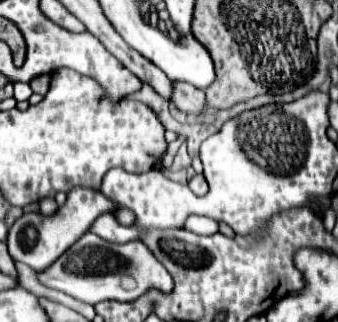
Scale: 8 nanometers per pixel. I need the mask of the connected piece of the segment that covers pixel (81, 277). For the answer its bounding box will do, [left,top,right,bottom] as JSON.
[38,231,174,305]

